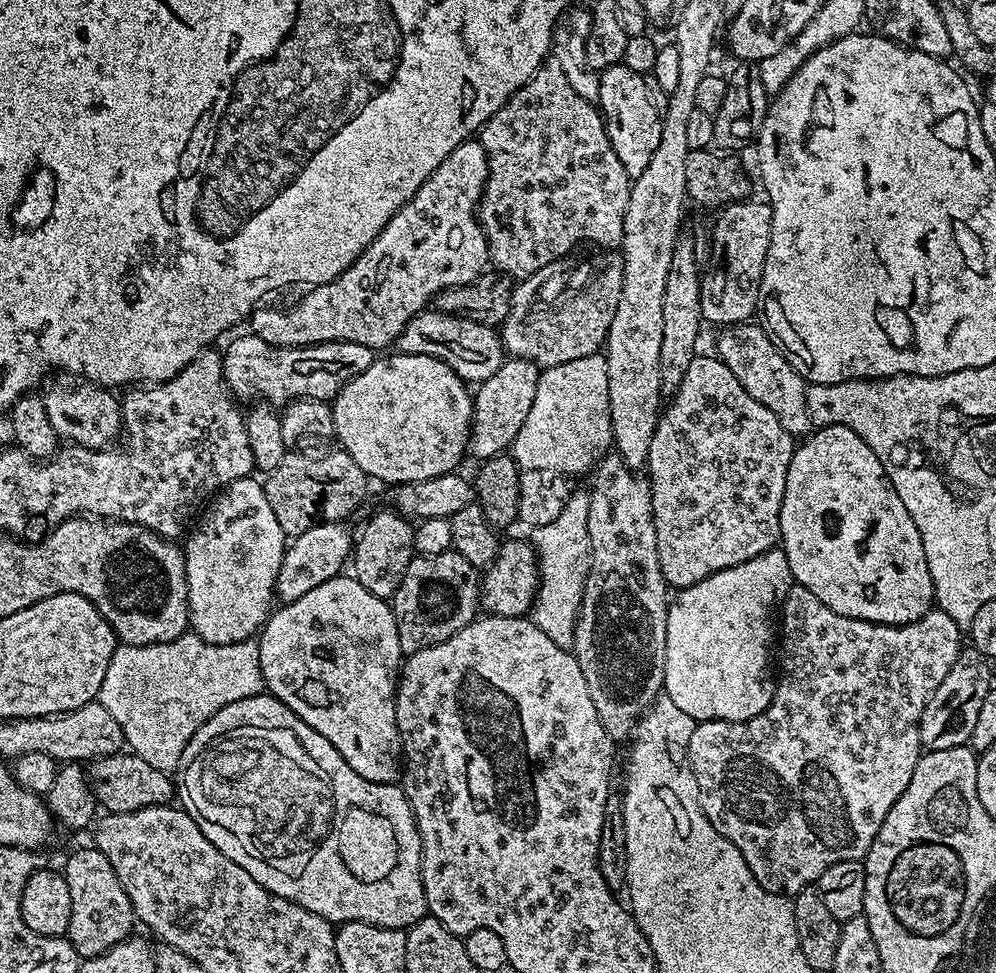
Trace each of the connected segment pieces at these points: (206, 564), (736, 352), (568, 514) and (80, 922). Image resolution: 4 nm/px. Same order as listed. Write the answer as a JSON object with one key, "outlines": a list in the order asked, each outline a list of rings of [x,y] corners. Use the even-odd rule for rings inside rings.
{"outlines":[[[[256,478],[235,480],[220,489],[203,509],[203,516],[204,521],[191,529],[192,537],[190,532],[182,544],[191,631],[206,643],[253,639],[274,608],[276,579],[286,547],[282,526],[266,502],[263,483]]],[[[756,322],[734,324],[725,327],[721,332],[724,333],[716,340],[715,355],[726,366],[730,366],[730,370],[734,370],[734,378],[738,378],[738,382],[742,382],[746,394],[750,394],[750,398],[762,402],[762,406],[766,406],[766,410],[770,410],[774,414],[774,418],[778,418],[778,422],[782,422],[782,430],[786,430],[794,438],[809,435],[813,431],[814,425],[806,406],[806,382],[797,374],[794,366],[790,366],[787,356],[784,355],[775,339]]],[[[573,491],[568,497],[562,514],[550,522],[550,526],[533,528],[530,532],[530,543],[536,549],[536,563],[540,565],[540,589],[536,592],[534,619],[537,628],[542,630],[552,644],[561,650],[572,647],[574,626],[580,613],[582,590],[590,570],[590,538],[586,530],[586,518],[590,514],[588,492]]],[[[94,846],[80,848],[69,854],[62,875],[66,886],[70,886],[70,926],[66,938],[74,946],[77,956],[101,956],[133,935],[132,903],[126,890],[122,890],[122,882],[118,882],[118,874],[114,874],[106,854]]]]}

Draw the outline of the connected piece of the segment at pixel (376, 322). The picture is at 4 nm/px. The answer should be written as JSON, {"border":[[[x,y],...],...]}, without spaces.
{"border":[[[479,139],[463,140],[454,150],[450,150],[450,154],[446,154],[446,158],[438,166],[438,170],[434,170],[434,174],[430,174],[430,178],[426,178],[426,182],[417,190],[414,198],[410,198],[410,202],[403,204],[392,215],[390,222],[386,222],[386,226],[378,234],[378,238],[374,243],[346,271],[338,274],[338,278],[333,279],[333,282],[338,282],[336,290],[338,290],[338,296],[340,296],[342,308],[346,308],[348,312],[352,310],[352,316],[338,316],[338,332],[336,332],[338,334],[338,342],[358,342],[358,346],[366,346],[370,349],[384,348],[387,344],[390,344],[390,346],[395,345],[407,323],[414,319],[420,312],[425,311],[431,305],[432,299],[439,292],[447,288],[457,288],[463,284],[469,284],[470,281],[479,278],[481,272],[485,271],[490,264],[488,243],[484,237],[483,230],[480,229],[478,219],[480,199],[484,193],[484,184],[486,181],[488,181],[488,159],[486,158],[486,150],[481,146]]]}

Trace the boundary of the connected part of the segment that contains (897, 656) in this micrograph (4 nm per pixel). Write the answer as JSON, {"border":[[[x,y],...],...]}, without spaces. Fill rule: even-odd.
{"border":[[[793,583],[782,605],[782,619],[778,624],[778,683],[776,693],[762,714],[749,720],[734,722],[728,720],[701,720],[694,734],[690,734],[688,761],[694,778],[698,782],[700,805],[708,821],[746,858],[746,866],[758,878],[760,885],[779,896],[795,897],[797,892],[819,880],[821,874],[834,862],[847,860],[863,861],[870,846],[886,818],[890,806],[898,802],[902,790],[910,786],[914,766],[918,766],[922,749],[920,747],[920,715],[934,690],[942,686],[942,678],[950,674],[950,666],[958,658],[962,647],[962,630],[945,612],[929,610],[925,616],[909,624],[872,624],[869,620],[855,620],[842,614],[834,614],[810,590]]]}

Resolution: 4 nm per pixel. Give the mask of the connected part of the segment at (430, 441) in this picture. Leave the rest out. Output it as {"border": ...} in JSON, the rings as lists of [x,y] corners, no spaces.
{"border":[[[397,351],[396,356],[384,356],[373,359],[372,364],[366,370],[362,370],[362,374],[358,374],[350,382],[346,382],[346,386],[342,386],[342,390],[331,401],[332,406],[332,430],[335,439],[340,439],[339,447],[346,453],[350,454],[350,458],[354,458],[354,462],[358,462],[360,469],[373,481],[381,480],[387,486],[395,486],[405,484],[406,482],[422,482],[426,479],[438,478],[439,475],[455,473],[460,467],[460,459],[463,458],[464,452],[469,451],[470,441],[472,438],[472,401],[473,393],[470,391],[469,385],[454,370],[450,370],[450,366],[446,366],[446,362],[442,362],[438,358],[430,358],[426,354],[404,353]]]}

